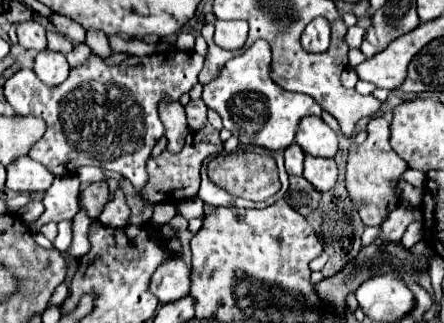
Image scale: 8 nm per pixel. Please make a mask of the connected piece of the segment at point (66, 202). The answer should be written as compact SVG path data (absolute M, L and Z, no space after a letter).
M76 175L54 177L52 187L43 199L46 211L34 221L31 231L39 232L44 223L72 221L79 208L77 186L80 186L80 181Z

